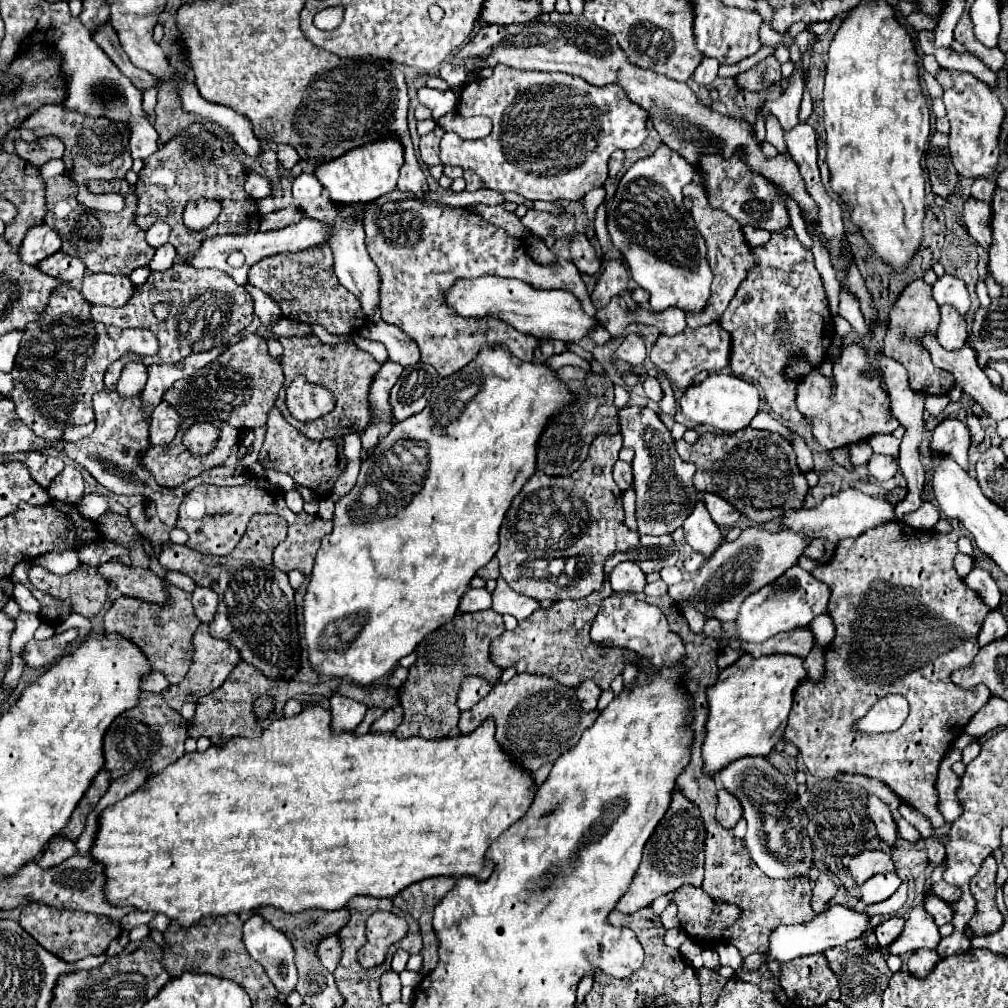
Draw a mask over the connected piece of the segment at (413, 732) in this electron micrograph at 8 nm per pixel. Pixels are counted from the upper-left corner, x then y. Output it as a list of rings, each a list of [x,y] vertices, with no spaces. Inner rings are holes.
[[[493,610],[463,614],[457,612],[449,624],[443,624],[415,648],[417,660],[409,668],[407,682],[397,690],[399,702],[405,710],[403,724],[395,730],[397,738],[421,736],[421,738],[443,738],[449,730],[457,728],[459,708],[457,694],[465,676],[477,674],[489,682],[501,678],[501,668],[489,660],[489,644],[493,638],[505,632],[501,614]]]

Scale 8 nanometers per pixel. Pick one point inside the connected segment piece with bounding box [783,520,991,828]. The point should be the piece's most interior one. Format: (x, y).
(897, 604)

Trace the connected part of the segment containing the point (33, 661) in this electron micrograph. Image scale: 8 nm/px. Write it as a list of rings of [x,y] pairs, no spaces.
[[[67,630],[67,632],[55,634],[49,640],[41,640],[41,642],[31,640],[25,648],[25,654],[23,654],[27,666],[31,666],[31,668],[51,666],[53,662],[57,662],[63,656],[67,644],[73,642],[75,636],[77,636],[77,630]]]

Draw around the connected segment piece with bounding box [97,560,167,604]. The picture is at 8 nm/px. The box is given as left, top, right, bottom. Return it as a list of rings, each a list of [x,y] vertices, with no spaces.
[[[109,560],[105,564],[99,564],[101,576],[113,584],[123,596],[133,596],[133,598],[143,598],[149,602],[165,602],[165,588],[161,584],[161,578],[155,576],[151,570],[145,568],[131,568],[125,566],[123,562]]]

